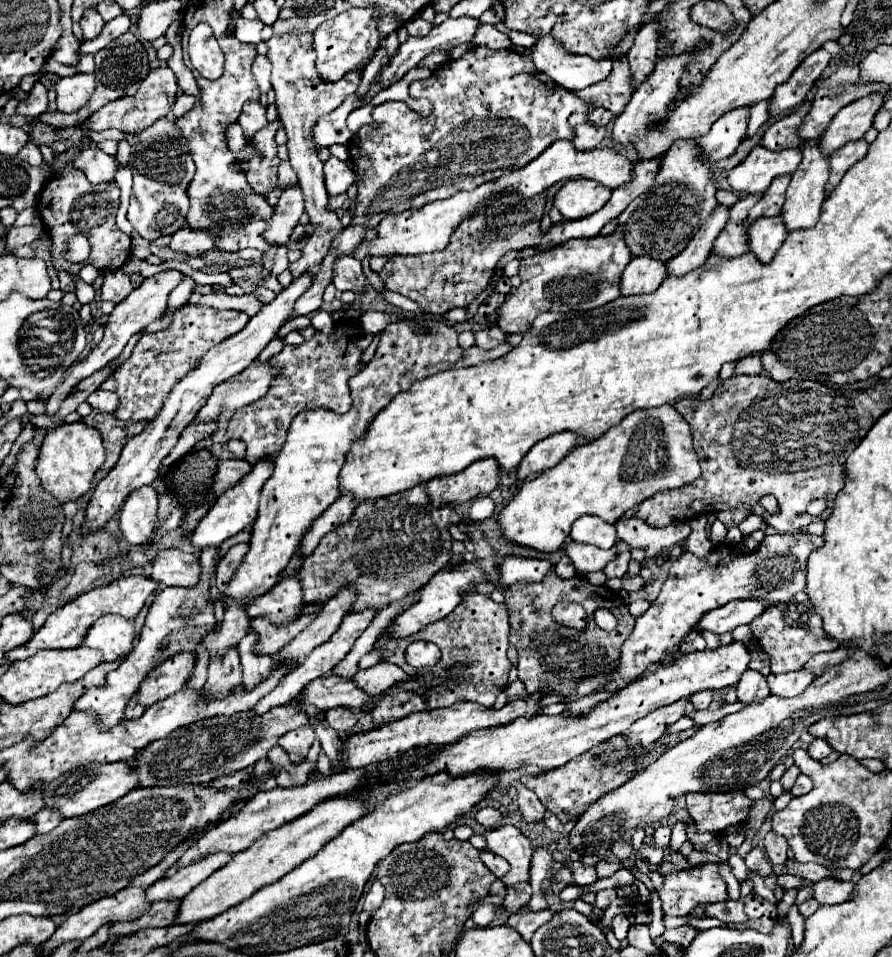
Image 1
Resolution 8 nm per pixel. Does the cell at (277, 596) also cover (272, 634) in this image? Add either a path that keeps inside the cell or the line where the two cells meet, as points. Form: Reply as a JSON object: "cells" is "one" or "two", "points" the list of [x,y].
{"cells":"two","points":[[251,620],[265,617],[276,625],[291,624],[303,609],[303,602]]}

